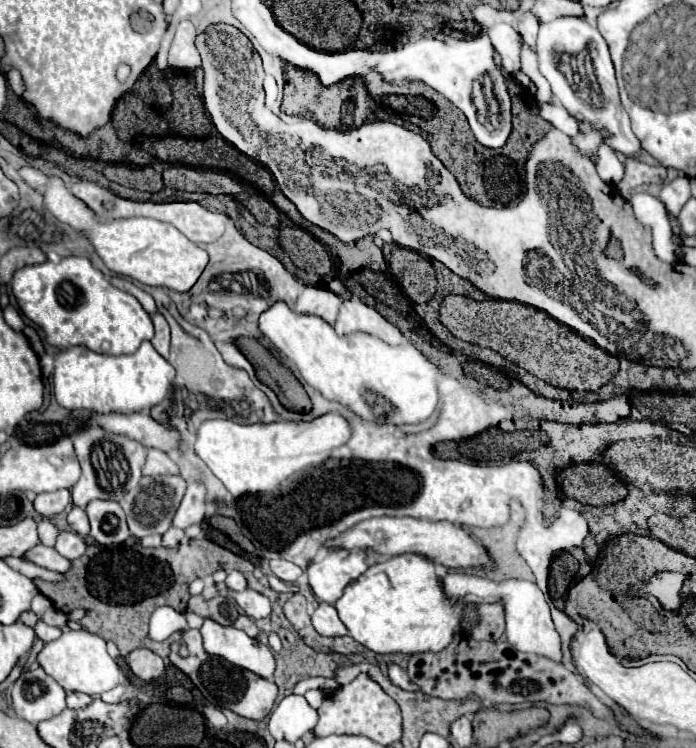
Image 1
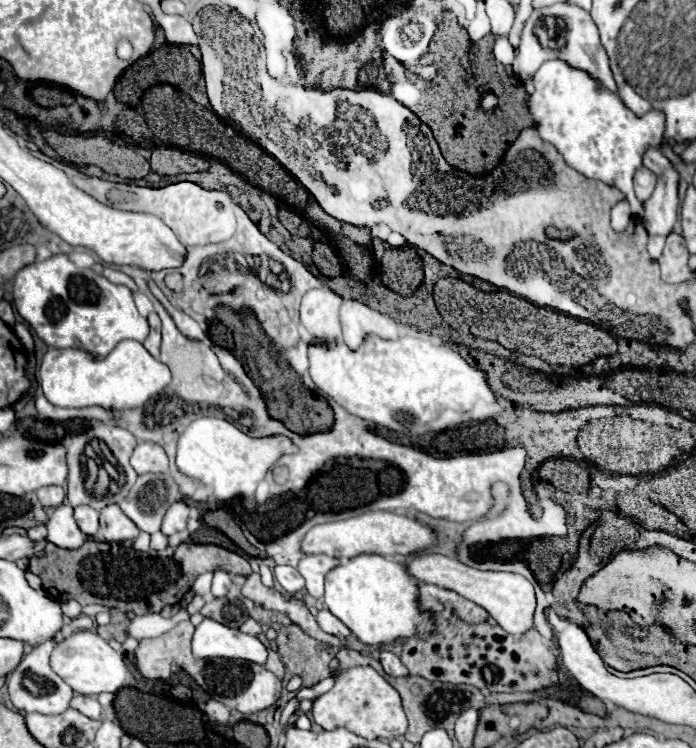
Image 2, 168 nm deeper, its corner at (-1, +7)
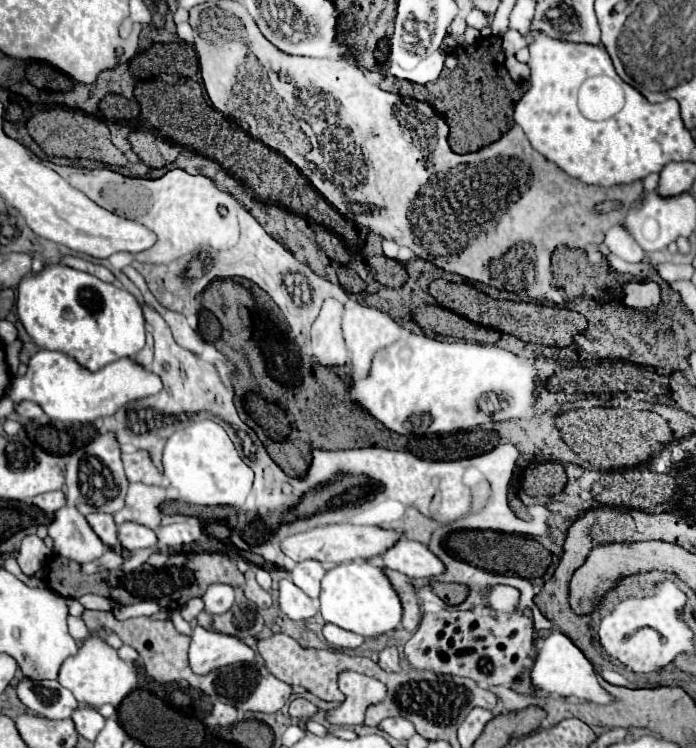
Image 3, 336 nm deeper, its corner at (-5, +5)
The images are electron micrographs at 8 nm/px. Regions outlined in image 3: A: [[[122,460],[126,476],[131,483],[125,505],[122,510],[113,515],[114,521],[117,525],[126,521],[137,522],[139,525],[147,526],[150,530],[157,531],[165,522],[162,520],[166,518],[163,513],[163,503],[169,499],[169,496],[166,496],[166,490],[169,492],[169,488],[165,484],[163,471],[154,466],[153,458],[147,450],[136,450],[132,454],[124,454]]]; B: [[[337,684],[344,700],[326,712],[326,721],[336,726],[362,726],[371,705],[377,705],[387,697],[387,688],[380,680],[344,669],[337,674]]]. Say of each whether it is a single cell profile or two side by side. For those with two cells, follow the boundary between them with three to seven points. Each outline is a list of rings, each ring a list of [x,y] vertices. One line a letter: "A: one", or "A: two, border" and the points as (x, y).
A: two, border (131, 483), (141, 481), (147, 484), (164, 484)
B: one

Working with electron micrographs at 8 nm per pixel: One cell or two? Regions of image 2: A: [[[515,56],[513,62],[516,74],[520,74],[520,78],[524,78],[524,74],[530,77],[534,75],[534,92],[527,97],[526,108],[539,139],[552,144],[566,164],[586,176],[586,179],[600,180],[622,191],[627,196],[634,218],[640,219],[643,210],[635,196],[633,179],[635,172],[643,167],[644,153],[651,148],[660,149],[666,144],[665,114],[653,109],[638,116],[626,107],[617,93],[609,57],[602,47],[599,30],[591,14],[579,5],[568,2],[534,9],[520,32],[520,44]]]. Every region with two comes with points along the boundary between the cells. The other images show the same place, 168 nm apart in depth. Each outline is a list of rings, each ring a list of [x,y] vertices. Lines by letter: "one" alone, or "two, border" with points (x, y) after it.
A: two, border (533, 74), (546, 59), (563, 59), (587, 71), (604, 87), (616, 91)

